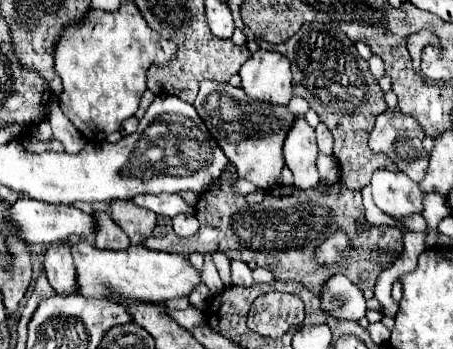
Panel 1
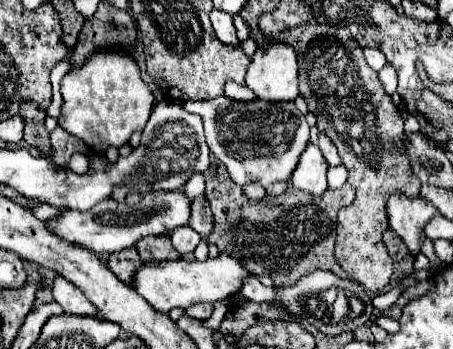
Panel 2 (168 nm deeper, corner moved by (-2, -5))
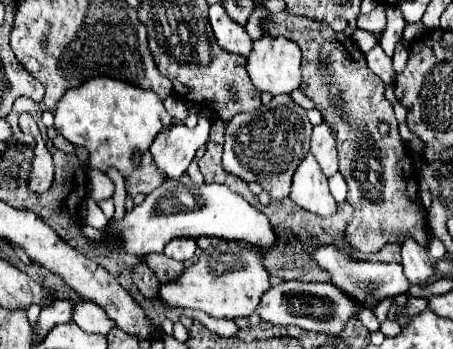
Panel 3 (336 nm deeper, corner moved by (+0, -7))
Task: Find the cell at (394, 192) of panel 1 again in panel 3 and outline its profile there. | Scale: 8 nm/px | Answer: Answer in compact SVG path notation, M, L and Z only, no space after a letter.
M407 239L401 247L401 257L403 257L401 265L403 265L405 277L411 285L425 287L425 285L431 283L429 279L435 275L435 271L433 271L427 249L419 247L413 239Z

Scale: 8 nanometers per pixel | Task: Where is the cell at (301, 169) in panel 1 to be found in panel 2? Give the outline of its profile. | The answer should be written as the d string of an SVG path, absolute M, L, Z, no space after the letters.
M309 143L299 157L297 169L293 171L293 177L291 177L291 185L319 197L327 189L325 171L327 171L327 161L321 155L321 149Z

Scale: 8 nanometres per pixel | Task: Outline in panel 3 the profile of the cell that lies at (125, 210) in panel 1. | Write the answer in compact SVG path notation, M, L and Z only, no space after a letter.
M163 253L161 255L147 255L145 263L149 265L149 269L157 275L157 279L161 283L175 281L183 273L183 269L185 269L183 263L179 263L175 259L167 259Z

